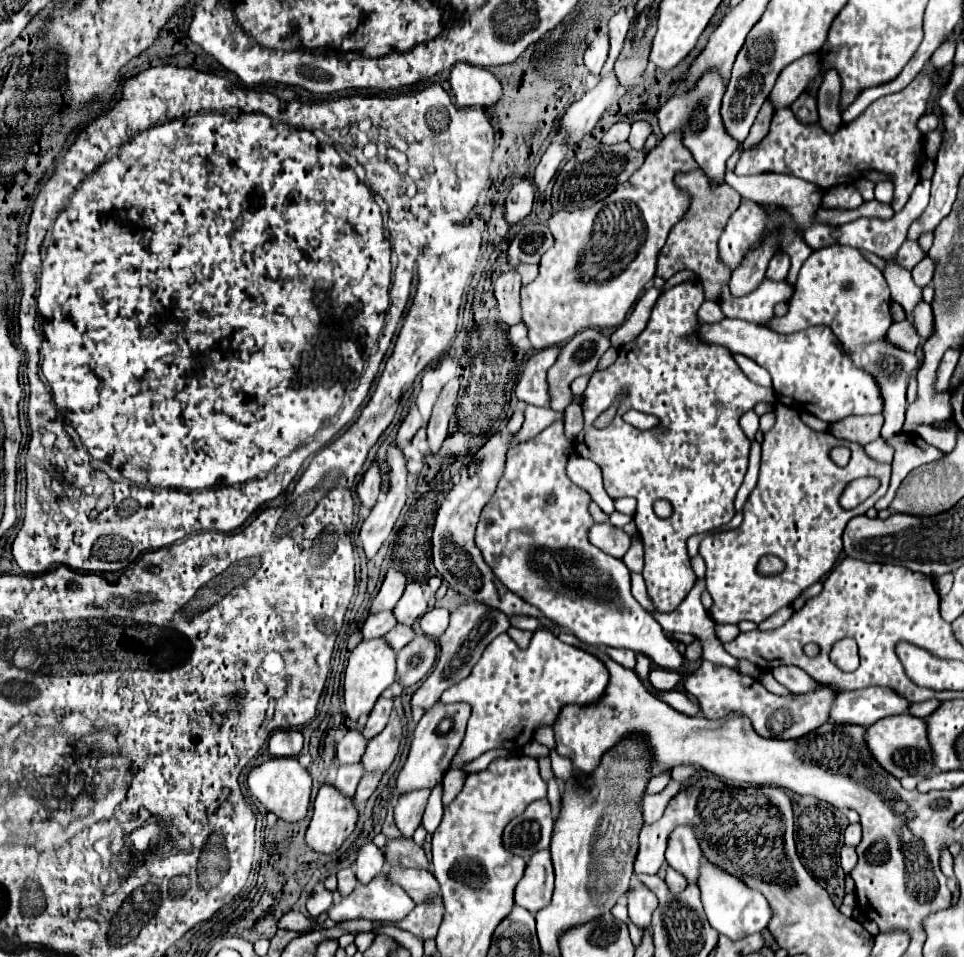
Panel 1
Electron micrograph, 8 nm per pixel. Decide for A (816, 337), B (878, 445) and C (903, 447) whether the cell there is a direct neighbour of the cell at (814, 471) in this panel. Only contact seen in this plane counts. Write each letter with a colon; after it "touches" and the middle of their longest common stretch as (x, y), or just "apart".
A: touches (787, 406)
B: touches (874, 459)
C: touches (887, 488)

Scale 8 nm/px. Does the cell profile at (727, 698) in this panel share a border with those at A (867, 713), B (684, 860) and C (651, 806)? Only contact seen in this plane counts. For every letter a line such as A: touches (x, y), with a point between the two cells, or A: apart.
A: touches (831, 706)
B: apart
C: apart

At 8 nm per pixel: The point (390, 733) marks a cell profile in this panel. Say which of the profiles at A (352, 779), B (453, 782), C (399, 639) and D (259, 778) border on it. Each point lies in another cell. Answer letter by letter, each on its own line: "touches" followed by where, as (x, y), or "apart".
A: touches (363, 766)
B: apart
C: apart
D: apart

